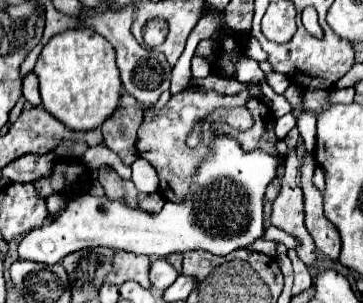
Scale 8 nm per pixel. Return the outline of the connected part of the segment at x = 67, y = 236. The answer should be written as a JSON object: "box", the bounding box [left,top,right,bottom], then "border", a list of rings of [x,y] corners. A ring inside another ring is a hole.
{"box":[19,129,281,265],"border":[[[219,129],[211,131],[215,137],[209,143],[209,153],[195,169],[183,203],[167,201],[157,215],[151,215],[141,207],[127,205],[125,199],[111,201],[105,195],[83,195],[81,199],[69,201],[67,211],[59,219],[29,231],[19,243],[19,257],[53,265],[73,251],[99,245],[157,257],[197,249],[223,257],[235,249],[249,247],[265,233],[265,191],[277,177],[281,159],[259,149],[245,151],[235,139],[227,137]]]}

